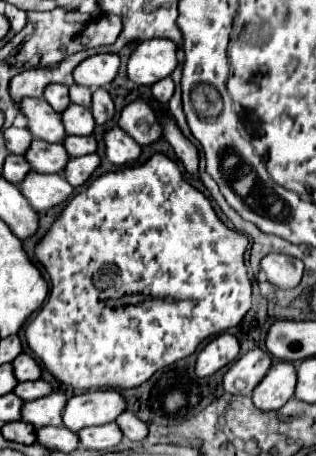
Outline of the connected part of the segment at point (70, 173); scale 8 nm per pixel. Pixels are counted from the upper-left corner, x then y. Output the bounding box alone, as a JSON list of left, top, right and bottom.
[65,155,101,187]

